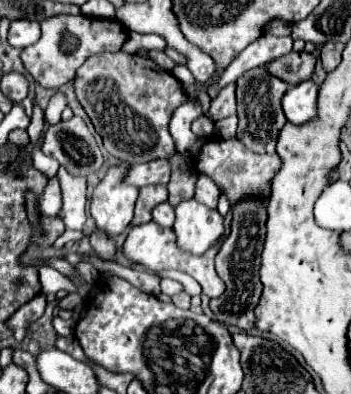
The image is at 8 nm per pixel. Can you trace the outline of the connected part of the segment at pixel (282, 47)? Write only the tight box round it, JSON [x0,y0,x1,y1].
[210,35,292,99]

